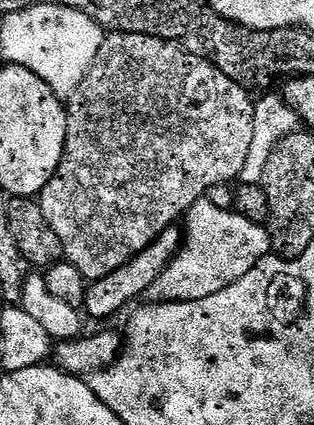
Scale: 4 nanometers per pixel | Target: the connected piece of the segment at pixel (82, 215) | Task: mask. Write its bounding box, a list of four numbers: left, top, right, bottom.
[37,33,255,280]

